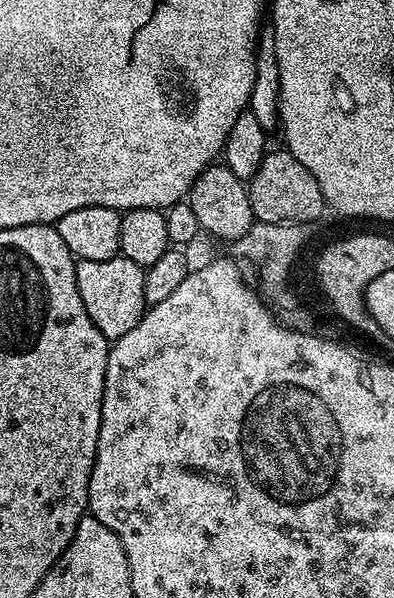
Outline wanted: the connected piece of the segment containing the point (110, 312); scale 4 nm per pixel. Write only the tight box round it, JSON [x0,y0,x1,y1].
[76,256,146,343]

